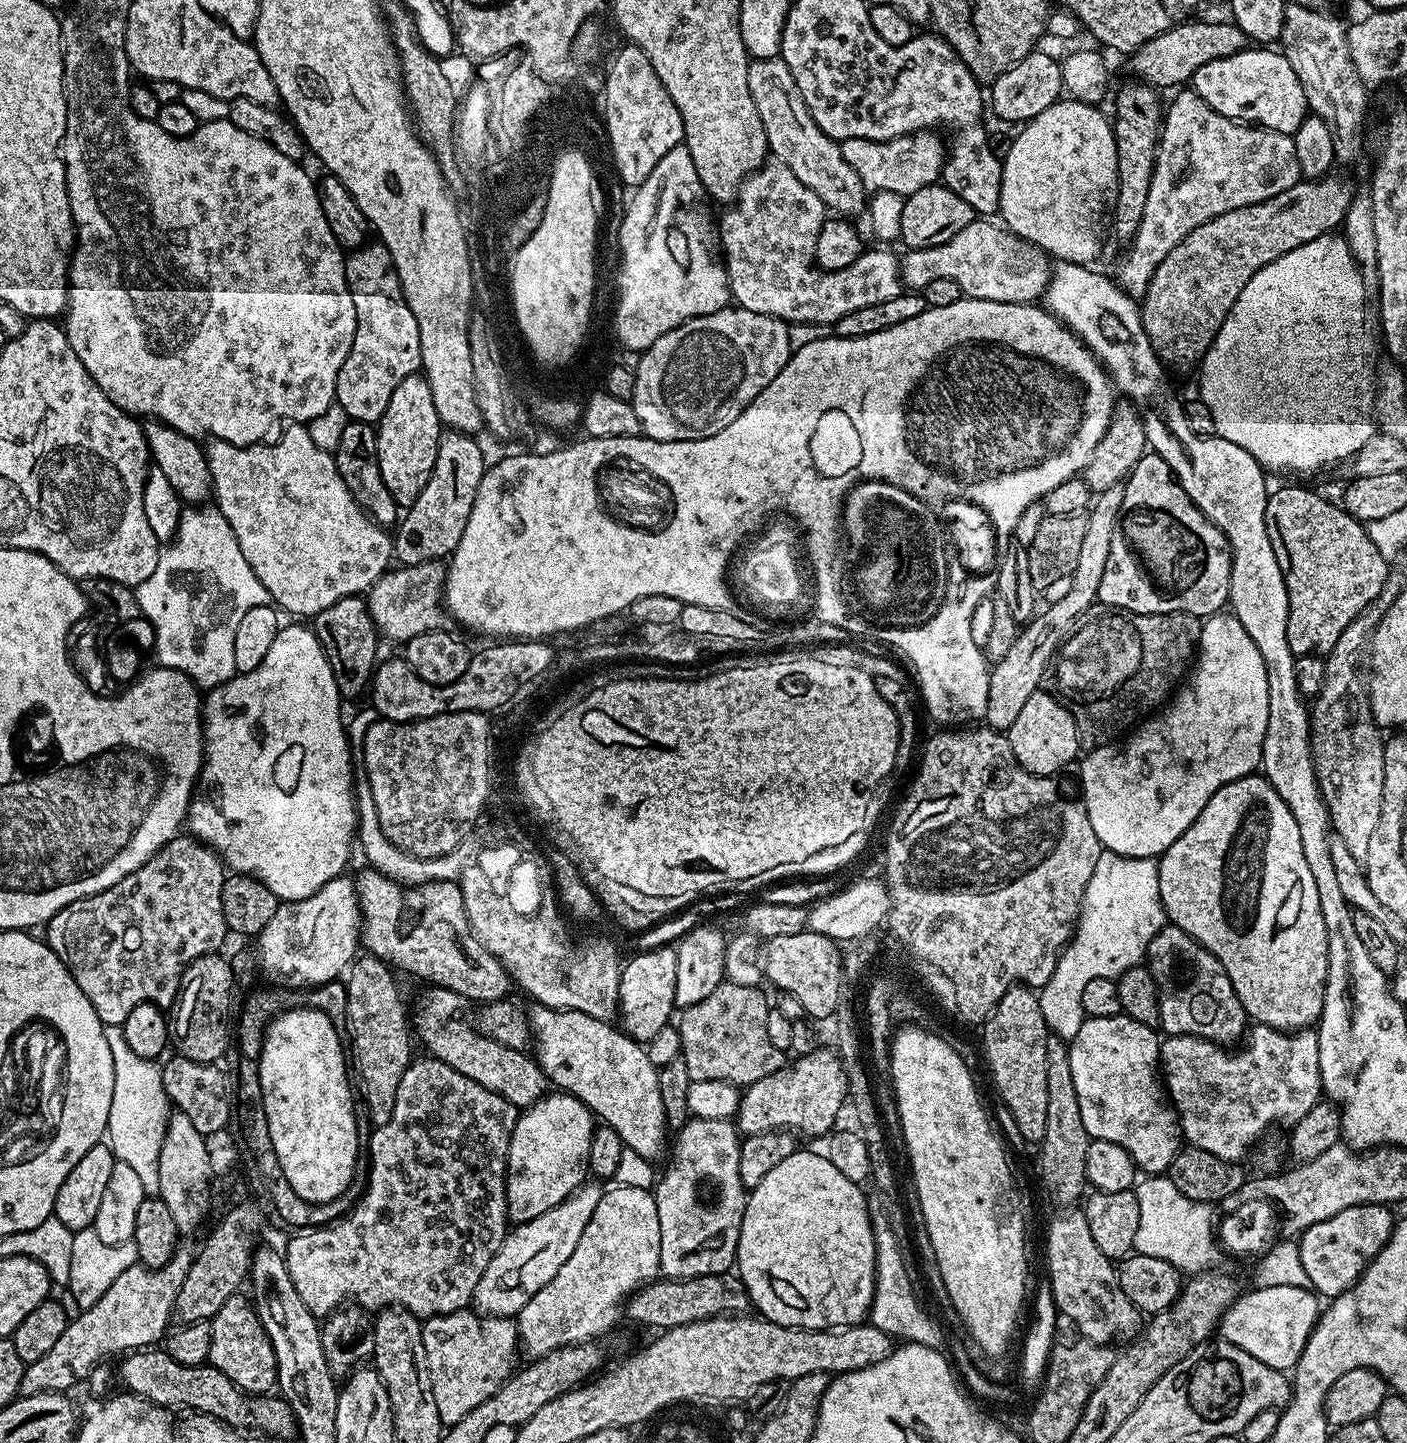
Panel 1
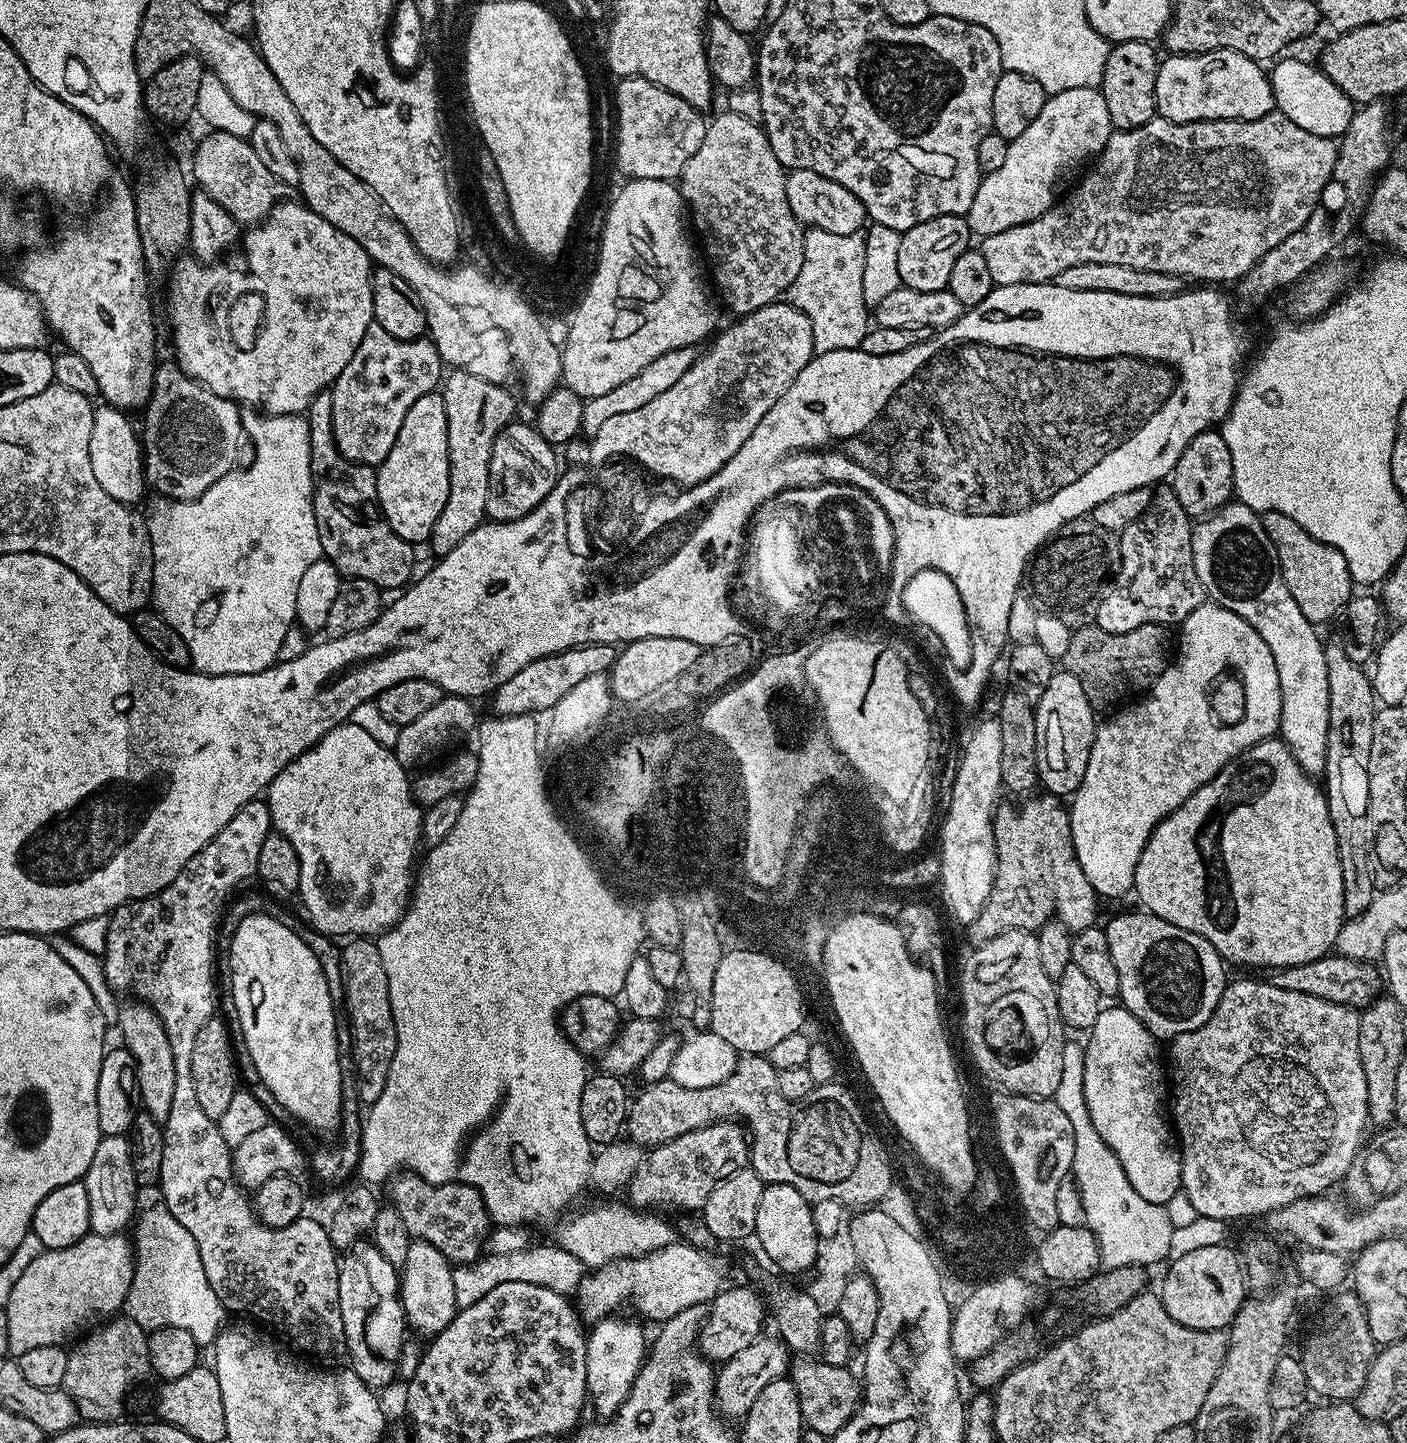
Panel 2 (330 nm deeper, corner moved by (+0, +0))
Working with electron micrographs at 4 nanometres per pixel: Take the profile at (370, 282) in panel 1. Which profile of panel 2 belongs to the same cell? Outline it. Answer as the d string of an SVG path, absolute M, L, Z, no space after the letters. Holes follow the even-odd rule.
M374 322L366 330L358 350L354 350L354 358L346 362L346 370L338 374L332 393L332 421L334 422L334 442L338 450L348 460L356 464L378 466L390 454L394 446L394 438L398 438L398 430L402 430L402 418L406 418L406 410L422 398L422 394L437 391L442 384L442 361L438 350L431 339L399 340L394 334L386 334L382 326Z

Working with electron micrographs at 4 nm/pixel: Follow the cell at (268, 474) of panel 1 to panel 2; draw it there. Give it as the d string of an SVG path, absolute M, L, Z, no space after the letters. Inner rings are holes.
M175 362L157 363L154 386L143 409L144 432L142 428L142 451L144 454L144 479L157 488L161 497L169 500L197 500L218 478L237 467L236 455L240 452L242 440L241 409L236 401L227 400L206 390L194 378L190 378Z

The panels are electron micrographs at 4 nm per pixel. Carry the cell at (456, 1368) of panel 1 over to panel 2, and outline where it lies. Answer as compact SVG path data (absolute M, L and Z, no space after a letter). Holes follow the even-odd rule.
M413 1239L406 1253L406 1262L399 1269L400 1301L409 1329L421 1332L425 1338L437 1336L455 1318L458 1307L455 1300L453 1265L430 1242Z

